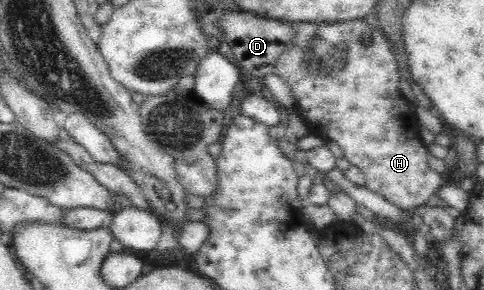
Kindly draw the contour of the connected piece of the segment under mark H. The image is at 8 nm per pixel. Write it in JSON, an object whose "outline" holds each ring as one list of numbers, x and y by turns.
{"outline":[[363,19,348,22,296,22,293,45,279,56,274,74,290,85,296,97,295,111,302,117,310,134,339,146,343,157,363,172,366,186,401,210,424,205,443,185,441,174,427,164,426,145,419,135,413,104,399,91,399,74,389,41,380,29,371,28]]}

